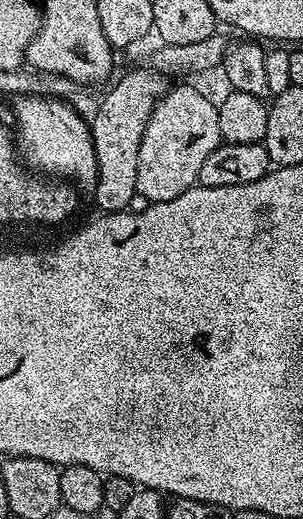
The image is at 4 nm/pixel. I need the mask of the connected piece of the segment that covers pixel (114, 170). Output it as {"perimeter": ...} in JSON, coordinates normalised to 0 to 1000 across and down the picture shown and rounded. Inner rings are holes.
{"perimeter":[[[492,129],[442,133],[432,141],[416,141],[350,181],[337,187],[337,197],[323,202],[323,212],[310,218],[310,233],[294,235],[297,258],[310,270],[310,289],[317,291],[317,314],[323,316],[323,351],[304,366],[304,380],[327,395],[337,410],[396,410],[432,401],[429,385],[446,385],[455,362],[449,360],[449,329],[462,314],[462,279],[475,268],[475,245],[502,222],[508,204],[521,200],[538,177],[538,150]]]}

